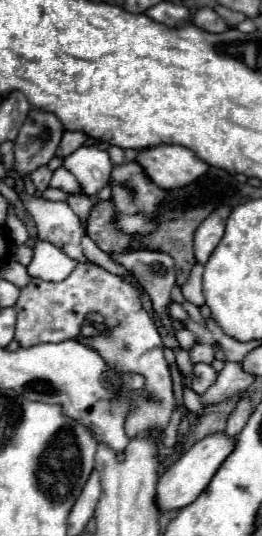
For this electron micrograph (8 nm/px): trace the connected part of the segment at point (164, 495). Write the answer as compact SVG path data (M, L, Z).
M214 432L202 440L198 440L192 448L188 448L160 478L158 482L158 506L160 510L180 510L188 504L192 504L200 492L208 486L214 472L222 466L222 462L230 456L230 452L236 446L236 438L228 436L226 432Z

